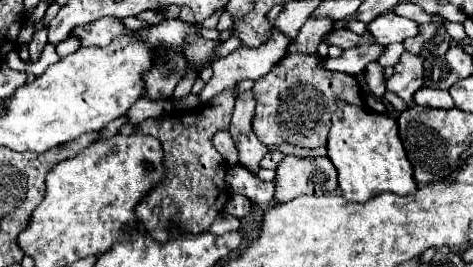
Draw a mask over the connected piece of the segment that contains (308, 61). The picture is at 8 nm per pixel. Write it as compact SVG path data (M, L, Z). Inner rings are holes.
M289 54L281 58L281 62L275 64L269 74L255 80L253 96L257 102L253 130L259 142L265 146L325 146L331 130L331 116L339 104L357 104L359 108L367 108L359 80L351 74L323 70L323 58L319 54Z

